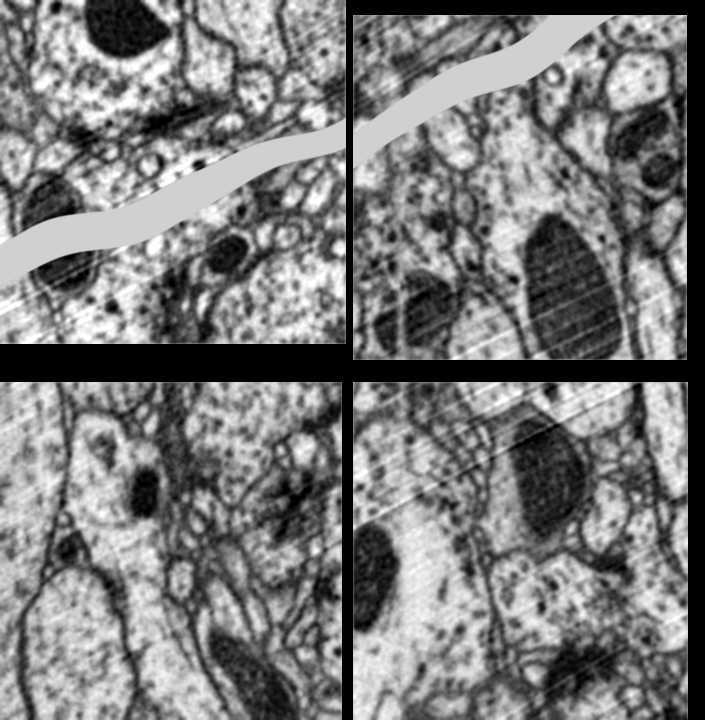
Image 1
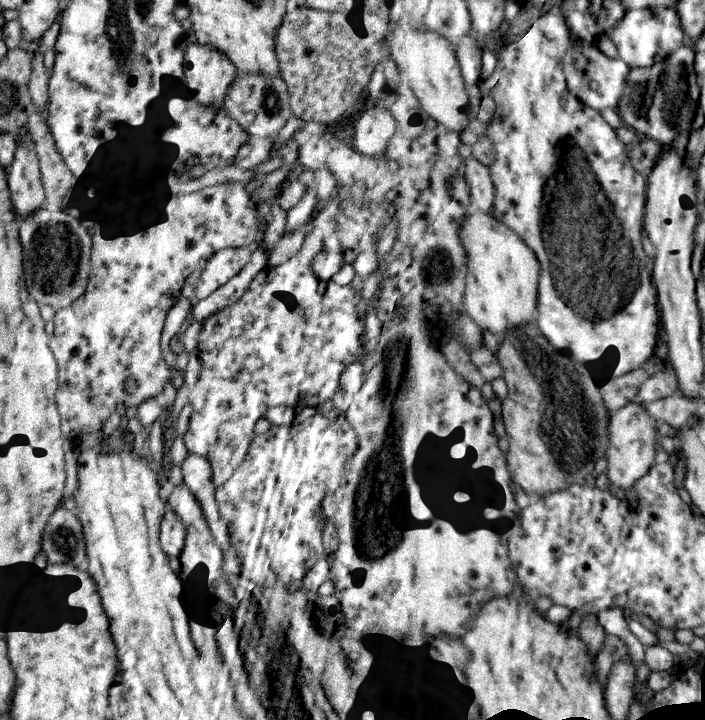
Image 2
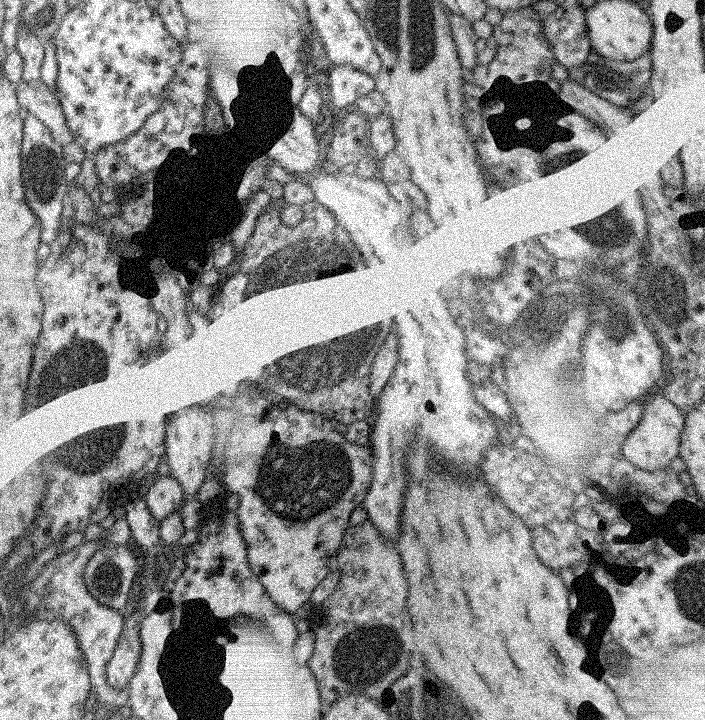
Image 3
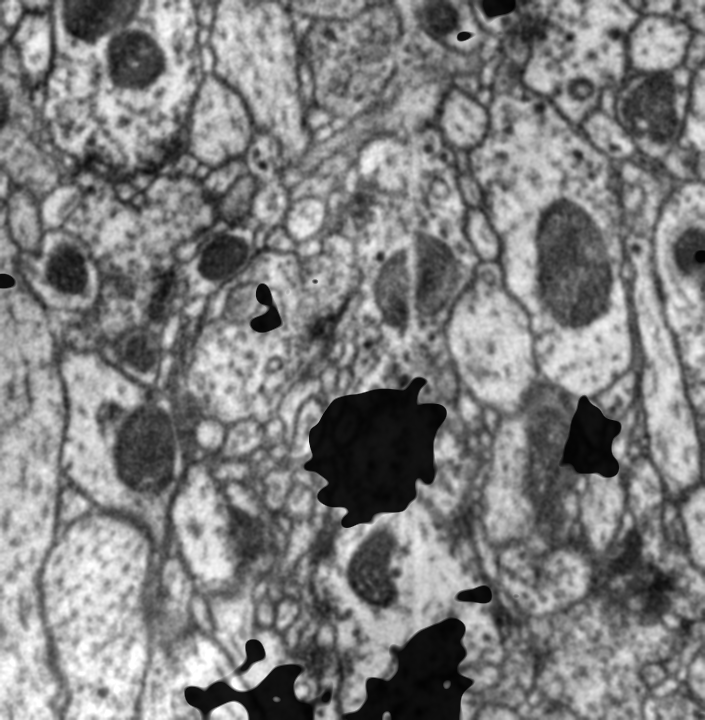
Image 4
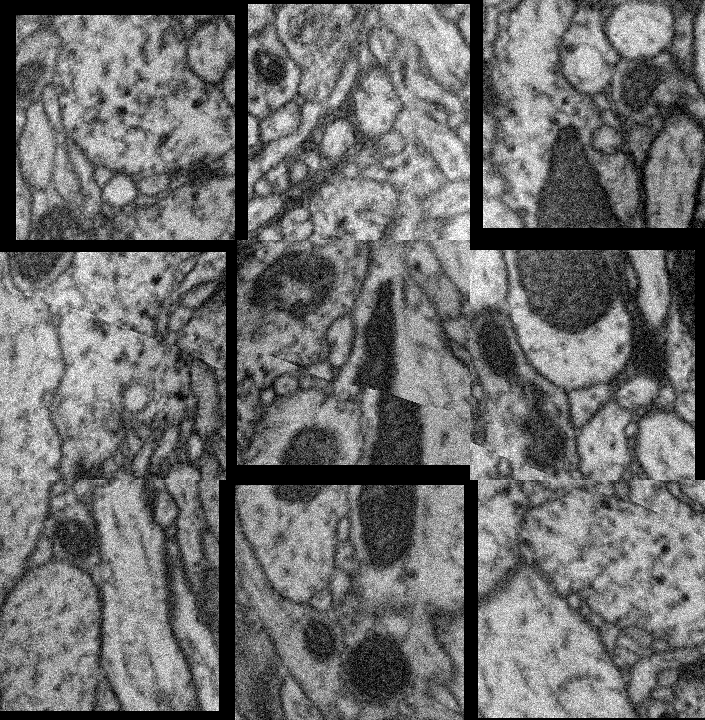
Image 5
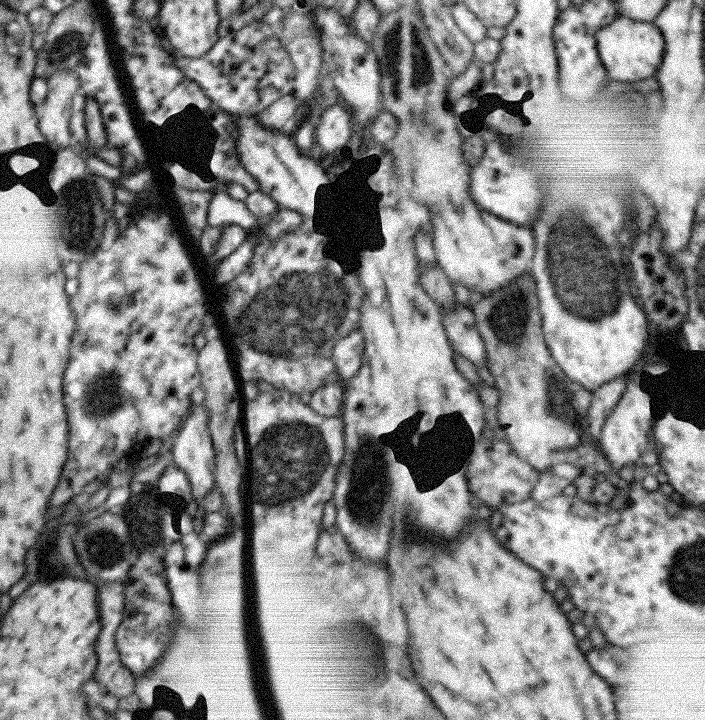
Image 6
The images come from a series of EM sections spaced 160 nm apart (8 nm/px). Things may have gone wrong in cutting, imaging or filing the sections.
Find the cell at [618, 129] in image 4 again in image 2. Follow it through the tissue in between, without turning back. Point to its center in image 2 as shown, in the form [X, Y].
[598, 81]

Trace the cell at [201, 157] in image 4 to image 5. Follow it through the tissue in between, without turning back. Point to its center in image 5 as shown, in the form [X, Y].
[213, 45]

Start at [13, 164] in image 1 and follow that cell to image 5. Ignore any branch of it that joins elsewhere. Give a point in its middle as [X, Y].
[35, 146]

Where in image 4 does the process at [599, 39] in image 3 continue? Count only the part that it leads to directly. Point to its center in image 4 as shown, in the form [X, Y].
[658, 44]

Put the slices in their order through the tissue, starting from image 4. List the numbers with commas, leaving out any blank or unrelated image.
4, 1, 2, 5, 6, 3

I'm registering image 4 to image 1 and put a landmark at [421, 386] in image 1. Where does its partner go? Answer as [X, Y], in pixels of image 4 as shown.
[430, 347]

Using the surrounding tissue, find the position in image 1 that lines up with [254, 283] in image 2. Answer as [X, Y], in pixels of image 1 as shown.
[261, 272]

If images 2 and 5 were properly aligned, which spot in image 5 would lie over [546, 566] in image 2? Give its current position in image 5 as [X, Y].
[561, 580]

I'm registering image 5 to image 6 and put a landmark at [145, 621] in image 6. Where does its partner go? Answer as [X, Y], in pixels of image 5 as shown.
[125, 621]

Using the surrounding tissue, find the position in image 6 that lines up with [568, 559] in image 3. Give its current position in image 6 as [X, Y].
[549, 541]

